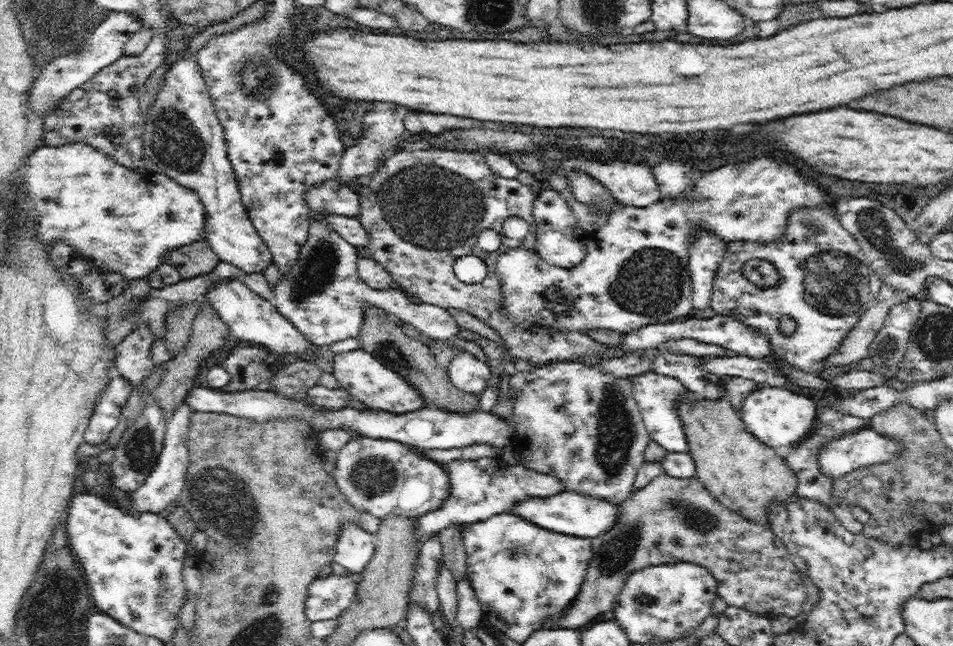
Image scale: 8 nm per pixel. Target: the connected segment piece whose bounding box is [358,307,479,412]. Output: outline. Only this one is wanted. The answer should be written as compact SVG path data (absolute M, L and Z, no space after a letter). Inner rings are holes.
M367 307L365 310L365 320L360 326L359 346L362 351L374 355L386 370L390 370L404 378L407 385L412 386L418 397L426 403L436 404L442 410L450 412L472 412L478 410L477 394L464 392L458 389L449 378L449 370L442 368L436 362L434 352L429 345L412 339L402 331L402 325L393 323L388 313L376 307Z

